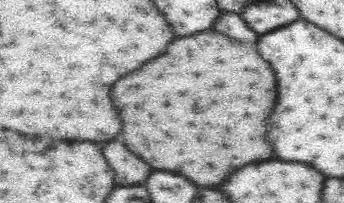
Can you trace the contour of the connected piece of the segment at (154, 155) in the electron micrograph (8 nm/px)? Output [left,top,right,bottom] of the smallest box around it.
[109,29,275,185]

